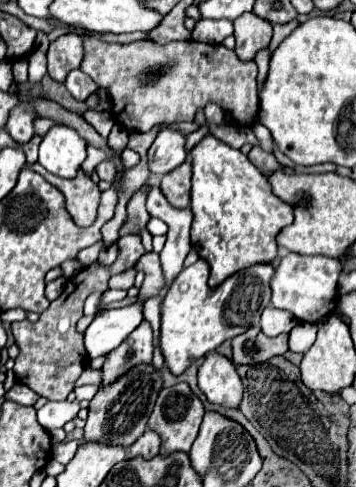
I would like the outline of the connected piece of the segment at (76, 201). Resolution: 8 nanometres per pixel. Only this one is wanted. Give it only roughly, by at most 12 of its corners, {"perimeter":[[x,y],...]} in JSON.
{"perimeter":[[25,166],[65,195],[67,211],[85,227],[95,221],[101,191],[83,169],[73,179]]}

